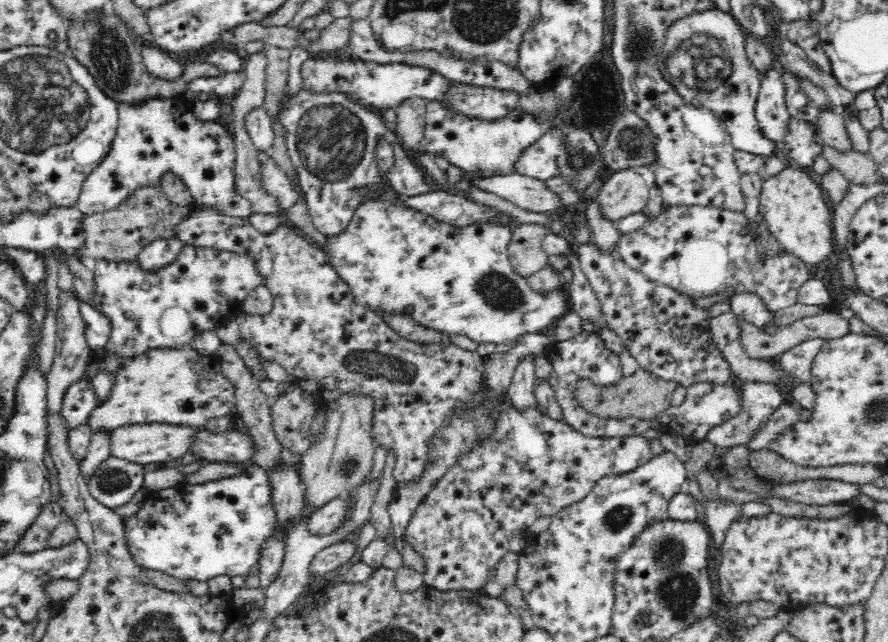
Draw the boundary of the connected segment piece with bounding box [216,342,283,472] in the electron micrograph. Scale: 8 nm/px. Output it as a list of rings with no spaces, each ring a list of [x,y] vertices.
[[[221,342],[216,352],[219,357],[219,366],[225,378],[234,385],[236,395],[236,414],[246,426],[246,432],[254,441],[256,465],[261,466],[267,472],[283,462],[282,443],[275,437],[273,430],[273,418],[271,413],[272,401],[266,393],[258,389],[258,383],[262,379],[258,373],[248,367],[246,361],[231,344]]]

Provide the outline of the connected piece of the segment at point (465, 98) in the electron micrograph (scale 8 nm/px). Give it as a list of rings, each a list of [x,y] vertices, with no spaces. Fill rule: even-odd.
[[[456,83],[444,101],[464,116],[499,120],[518,106],[519,98],[520,94],[516,90]]]

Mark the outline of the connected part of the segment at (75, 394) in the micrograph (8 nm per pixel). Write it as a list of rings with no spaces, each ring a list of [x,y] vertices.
[[[86,380],[75,382],[64,393],[61,415],[65,418],[67,428],[87,424],[91,412],[99,405],[96,393]]]

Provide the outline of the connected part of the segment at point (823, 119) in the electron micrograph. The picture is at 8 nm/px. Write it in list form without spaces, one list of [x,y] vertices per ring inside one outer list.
[[[821,111],[816,125],[817,133],[826,146],[831,146],[840,153],[852,151],[852,143],[845,128],[843,114],[834,111]]]

